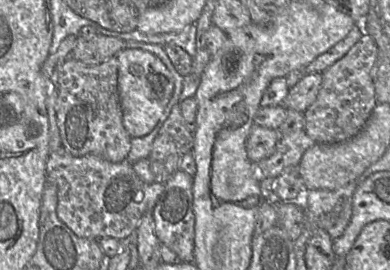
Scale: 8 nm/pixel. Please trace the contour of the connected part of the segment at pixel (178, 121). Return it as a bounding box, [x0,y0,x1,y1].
[147,104,195,182]

